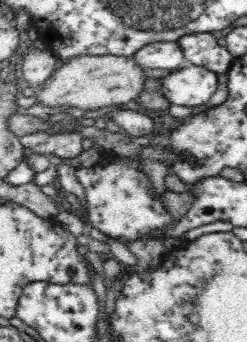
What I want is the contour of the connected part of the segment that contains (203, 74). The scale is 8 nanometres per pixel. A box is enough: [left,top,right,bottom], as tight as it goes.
[161,64,217,108]

